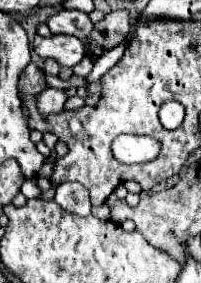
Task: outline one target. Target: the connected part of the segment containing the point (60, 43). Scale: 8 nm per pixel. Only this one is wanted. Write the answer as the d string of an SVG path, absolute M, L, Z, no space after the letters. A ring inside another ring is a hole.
M36 35L33 47L40 57L53 58L62 67L74 67L86 55L84 41L74 39L70 35L50 35L50 37Z

